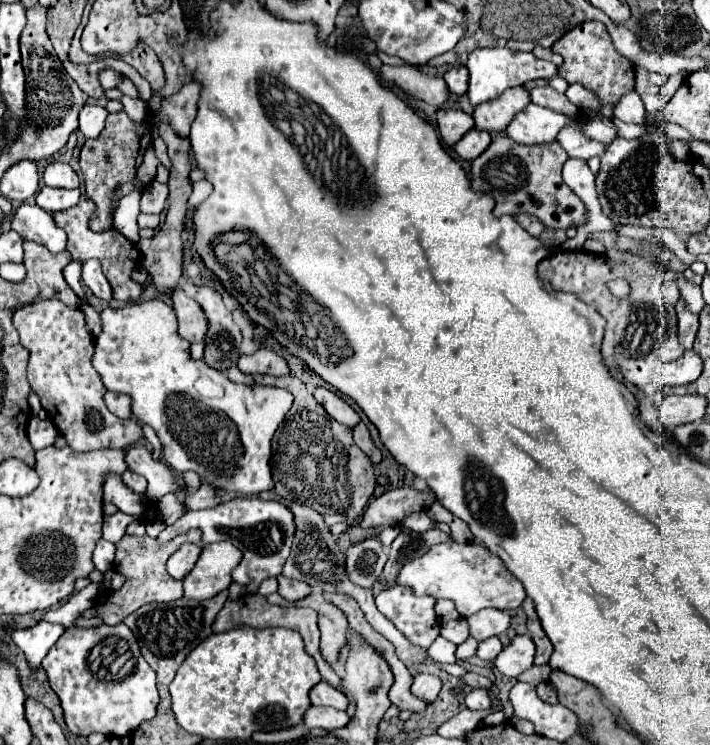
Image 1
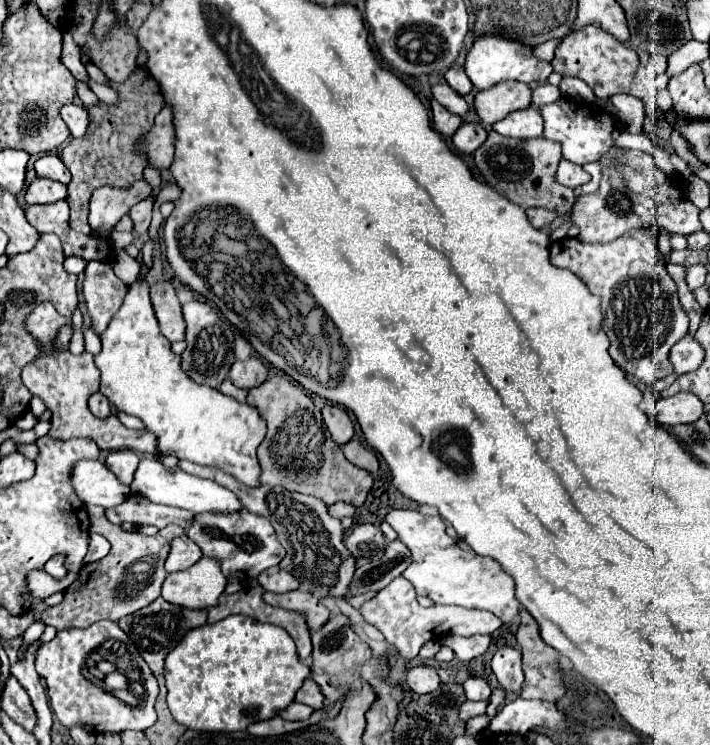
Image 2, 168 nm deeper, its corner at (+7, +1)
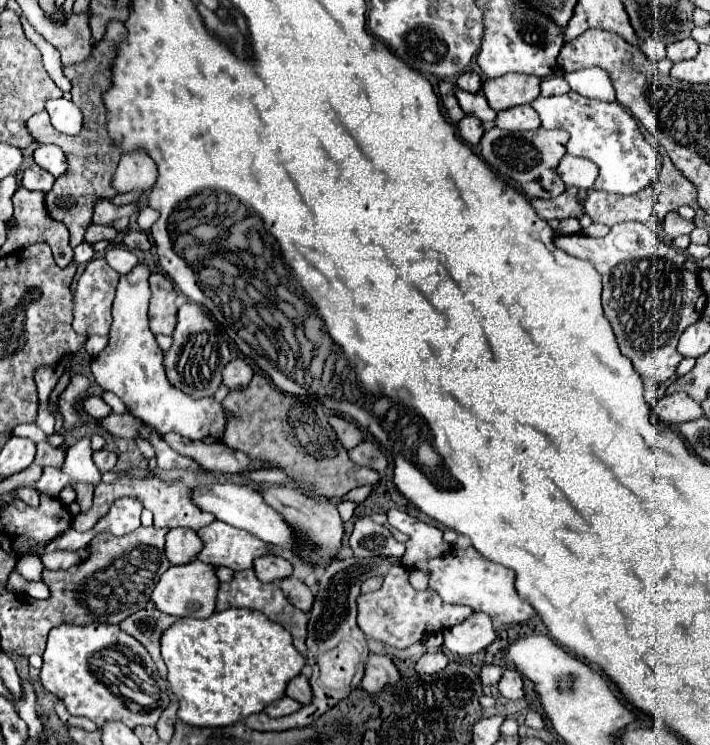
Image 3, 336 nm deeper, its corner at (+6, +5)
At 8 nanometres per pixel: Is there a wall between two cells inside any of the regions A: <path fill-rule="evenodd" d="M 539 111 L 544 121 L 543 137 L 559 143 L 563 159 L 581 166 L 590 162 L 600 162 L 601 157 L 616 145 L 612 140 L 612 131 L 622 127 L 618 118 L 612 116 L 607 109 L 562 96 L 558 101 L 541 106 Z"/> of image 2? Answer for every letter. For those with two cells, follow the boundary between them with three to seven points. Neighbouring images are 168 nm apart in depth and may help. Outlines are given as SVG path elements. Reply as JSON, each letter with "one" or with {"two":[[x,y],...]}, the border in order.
{"A":"one"}

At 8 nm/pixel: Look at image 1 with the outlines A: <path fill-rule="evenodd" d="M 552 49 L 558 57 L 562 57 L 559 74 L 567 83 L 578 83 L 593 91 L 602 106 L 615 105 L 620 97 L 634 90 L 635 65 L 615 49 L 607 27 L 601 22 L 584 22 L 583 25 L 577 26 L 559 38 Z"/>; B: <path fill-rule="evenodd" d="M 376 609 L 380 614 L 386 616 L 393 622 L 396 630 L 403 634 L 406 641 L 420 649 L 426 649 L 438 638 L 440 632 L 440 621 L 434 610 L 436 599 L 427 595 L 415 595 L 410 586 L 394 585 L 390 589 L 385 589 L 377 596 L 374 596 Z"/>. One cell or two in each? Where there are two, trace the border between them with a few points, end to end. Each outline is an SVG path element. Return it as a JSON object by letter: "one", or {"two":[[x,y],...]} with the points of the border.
{"A":"one","B":"one"}

